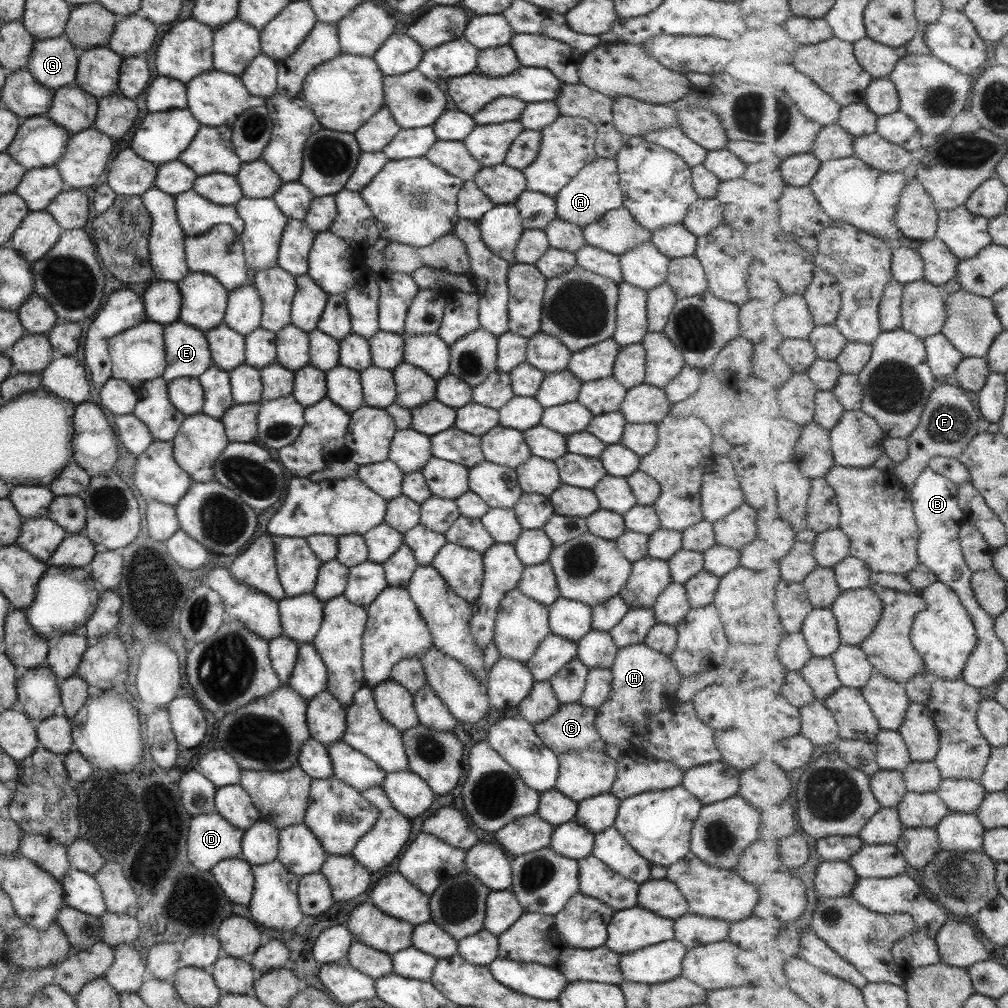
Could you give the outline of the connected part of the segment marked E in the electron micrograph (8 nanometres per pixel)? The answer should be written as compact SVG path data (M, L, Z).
M177 320L162 327L166 367L165 382L176 378L197 378L212 362L204 331Z

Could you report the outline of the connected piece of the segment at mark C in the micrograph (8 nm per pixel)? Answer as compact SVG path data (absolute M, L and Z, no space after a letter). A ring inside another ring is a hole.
M579 702L561 705L557 713L533 724L535 734L555 756L578 750L604 752L605 743L594 727L595 709L583 707Z

